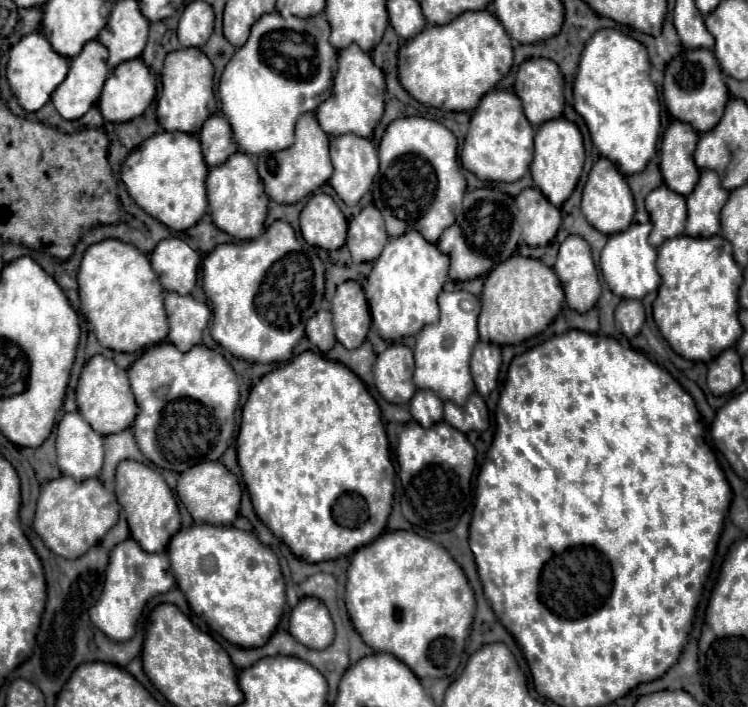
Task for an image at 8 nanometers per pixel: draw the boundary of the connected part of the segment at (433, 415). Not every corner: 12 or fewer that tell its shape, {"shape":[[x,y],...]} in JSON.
{"shape":[[419,389],[409,401],[413,419],[431,427],[443,419],[443,401]]}

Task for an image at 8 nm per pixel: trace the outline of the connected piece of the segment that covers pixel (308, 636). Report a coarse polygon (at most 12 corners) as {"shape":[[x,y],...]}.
{"shape":[[303,597],[291,611],[289,633],[309,649],[335,635],[327,607]]}

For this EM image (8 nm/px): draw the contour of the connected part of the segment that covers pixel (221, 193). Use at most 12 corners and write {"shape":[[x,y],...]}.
{"shape":[[247,153],[211,167],[213,223],[235,239],[263,233],[269,197]]}

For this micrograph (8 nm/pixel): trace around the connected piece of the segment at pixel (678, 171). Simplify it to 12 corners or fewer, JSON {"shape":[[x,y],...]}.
{"shape":[[673,121],[663,135],[659,167],[665,185],[689,195],[697,131]]}

